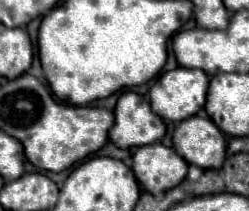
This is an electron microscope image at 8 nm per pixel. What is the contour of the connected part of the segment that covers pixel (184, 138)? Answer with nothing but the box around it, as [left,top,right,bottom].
[174,116,226,168]

